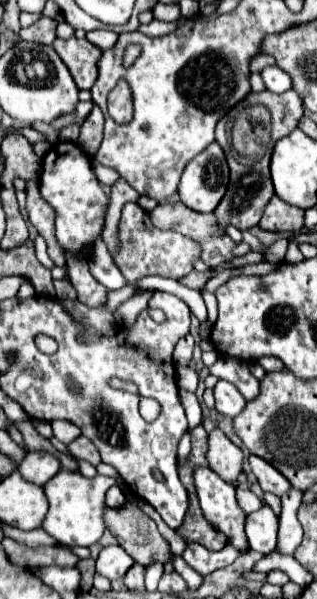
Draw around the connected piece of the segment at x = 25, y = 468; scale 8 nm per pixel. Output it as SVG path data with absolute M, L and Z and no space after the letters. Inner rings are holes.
M28 452L18 470L26 480L44 486L54 474L58 474L60 460L50 452Z

